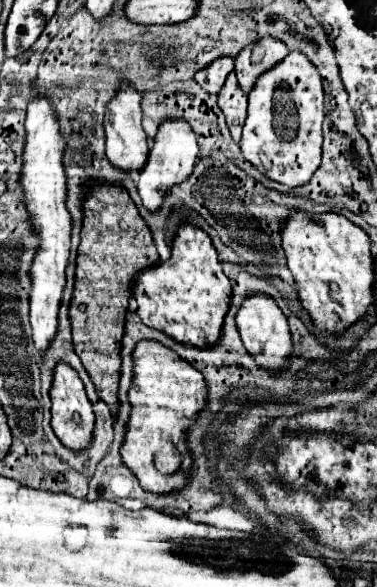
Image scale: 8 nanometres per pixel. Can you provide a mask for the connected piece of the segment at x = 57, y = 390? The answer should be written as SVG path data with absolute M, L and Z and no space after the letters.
M58 365L50 393L52 393L50 395L50 399L52 399L52 429L54 429L56 437L62 441L64 447L68 447L76 453L88 449L92 443L92 433L94 433L94 411L86 397L80 377L68 365Z

